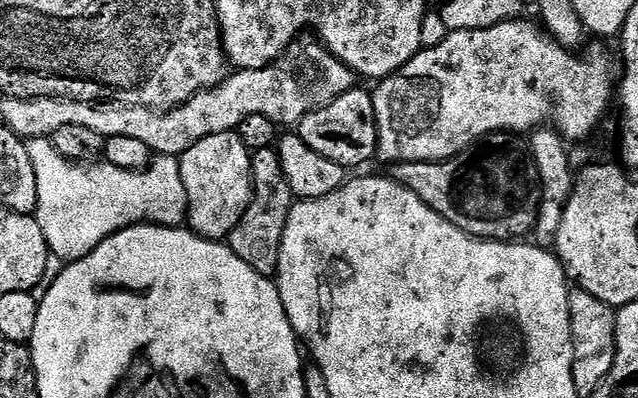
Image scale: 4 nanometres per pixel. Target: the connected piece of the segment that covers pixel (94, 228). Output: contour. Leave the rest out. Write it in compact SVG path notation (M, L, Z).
M28 138L26 144L29 160L33 160L33 173L37 176L37 208L33 216L41 224L48 251L54 257L56 254L60 263L76 262L89 256L89 252L93 252L93 248L97 248L109 236L130 226L146 224L179 228L187 221L187 197L178 157L160 154L152 157L152 162L144 170L126 170L108 160L99 160L94 164L70 162L58 154L55 145L45 138Z

